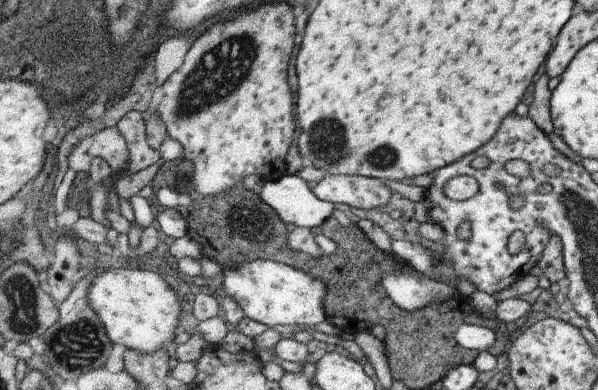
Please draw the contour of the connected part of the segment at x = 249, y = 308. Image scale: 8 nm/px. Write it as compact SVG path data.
M256 259L239 268L226 270L226 280L220 293L233 297L254 320L276 326L316 326L330 321L326 312L328 284L308 271L274 260Z

